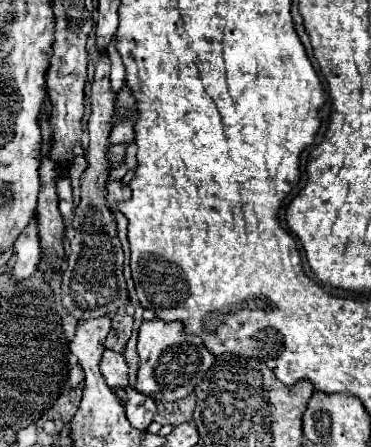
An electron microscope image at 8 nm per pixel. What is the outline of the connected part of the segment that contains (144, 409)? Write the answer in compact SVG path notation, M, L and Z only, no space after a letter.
M130 385L124 387L124 391L126 391L124 407L126 407L126 417L130 425L142 431L148 429L148 425L154 421L154 415L156 415L156 403L146 395L138 393L136 389L132 389Z

